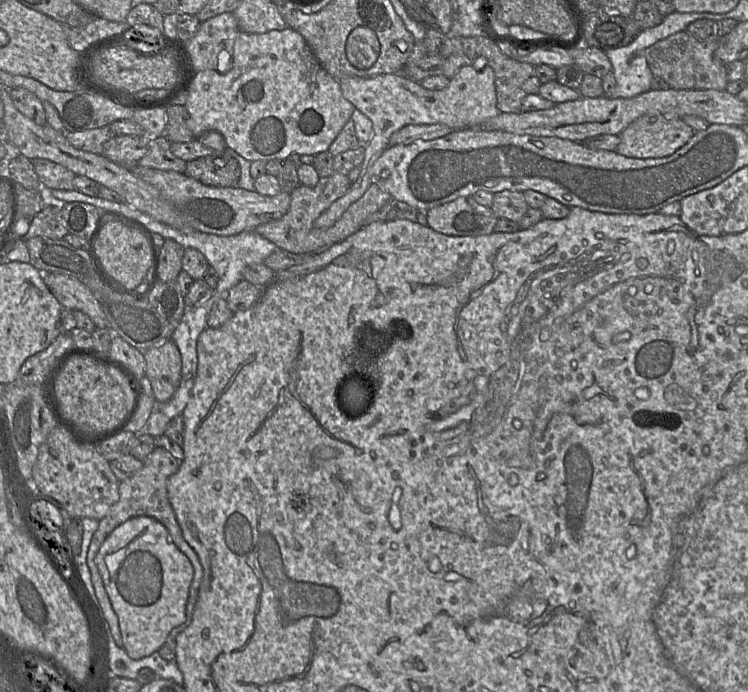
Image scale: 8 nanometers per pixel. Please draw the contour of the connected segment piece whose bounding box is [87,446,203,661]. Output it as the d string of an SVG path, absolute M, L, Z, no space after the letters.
M157 446L154 451L143 461L143 467L138 472L136 472L130 478L120 481L119 483L119 500L110 507L107 514L99 521L97 530L92 536L88 554L87 554L87 565L90 570L92 585L94 587L95 595L98 599L98 602L103 611L104 617L108 622L111 634L113 639L118 647L123 648L123 641L121 637L121 632L119 628L118 617L114 612L108 594L104 588L102 577L99 573L99 570L95 563L95 557L98 553L98 550L107 536L120 524L124 523L130 518L137 516L147 516L152 517L162 523L168 530L169 535L178 547L178 549L184 553L190 560L193 569L194 575L189 589L189 596L186 604L186 620L183 624L173 628L168 637L166 638L165 643L157 651L159 655L166 661L175 661L176 657L176 636L186 629L191 621L194 611L194 607L198 597L198 590L203 578L203 567L200 563L199 557L193 548L185 541L181 528L177 522L173 508L169 502L167 496L167 480L170 476L175 474L180 466L180 460L175 458L170 452L166 449Z

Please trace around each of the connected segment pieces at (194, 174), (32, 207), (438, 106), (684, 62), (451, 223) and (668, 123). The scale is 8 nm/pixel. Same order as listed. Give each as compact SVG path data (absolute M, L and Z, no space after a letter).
M225 144L224 151L216 150L216 153L213 155L203 156L188 161L185 174L208 186L238 187L237 183L240 178L240 166L238 161L228 153Z
M20 184L15 188L16 218L10 235L10 243L25 239L32 219L44 207L44 201L40 195L40 190L29 190Z
M487 64L464 65L442 90L428 90L420 82L402 73L382 74L373 77L346 76L339 79L341 92L355 108L372 121L373 135L365 145L361 171L348 192L334 201L314 222L316 228L329 228L346 209L357 201L372 182L372 166L389 146L390 136L406 125L444 124L459 130L477 127L500 113L494 84L494 72Z
M687 30L677 32L646 48L642 53L655 77L662 78L668 88L682 90L724 90L727 81L727 66L715 58L719 38L699 40Z
M473 196L459 197L427 210L427 225L451 236L492 234L497 221L491 207L477 203Z
M644 115L633 121L620 134L620 143L616 151L632 158L662 158L676 152L695 134L682 118L663 115Z

